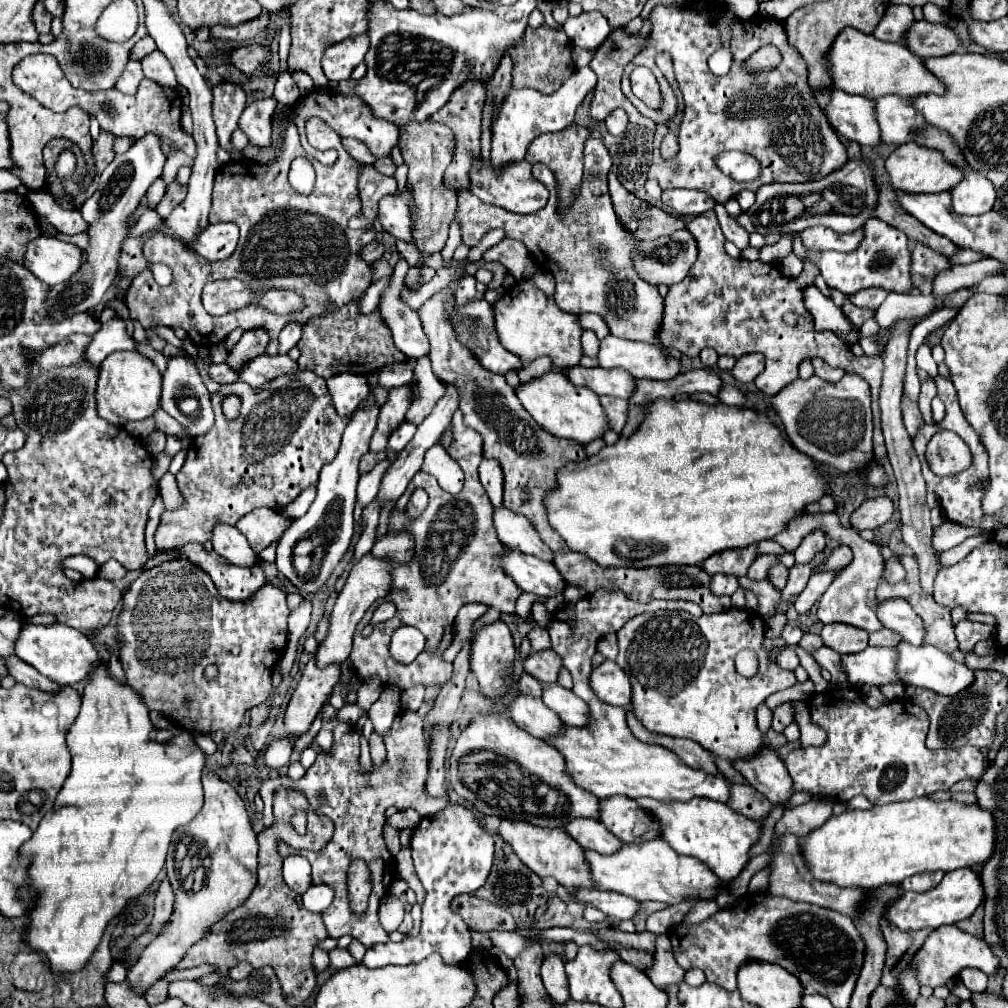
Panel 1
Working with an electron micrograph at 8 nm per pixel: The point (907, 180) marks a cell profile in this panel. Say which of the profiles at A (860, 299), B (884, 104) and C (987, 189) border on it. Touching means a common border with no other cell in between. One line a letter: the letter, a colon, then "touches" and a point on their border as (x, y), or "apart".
A: apart
B: touches (932, 148)
C: touches (959, 182)

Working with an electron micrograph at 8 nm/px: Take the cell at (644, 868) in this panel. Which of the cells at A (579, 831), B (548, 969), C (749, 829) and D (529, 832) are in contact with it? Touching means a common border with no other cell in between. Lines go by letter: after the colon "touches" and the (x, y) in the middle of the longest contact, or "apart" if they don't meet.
A: touches (601, 852)
B: apart
C: touches (691, 856)
D: touches (586, 863)

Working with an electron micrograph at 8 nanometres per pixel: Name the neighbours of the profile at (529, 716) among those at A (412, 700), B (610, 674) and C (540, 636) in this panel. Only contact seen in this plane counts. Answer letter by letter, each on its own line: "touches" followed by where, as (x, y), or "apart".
A: apart
B: apart
C: apart

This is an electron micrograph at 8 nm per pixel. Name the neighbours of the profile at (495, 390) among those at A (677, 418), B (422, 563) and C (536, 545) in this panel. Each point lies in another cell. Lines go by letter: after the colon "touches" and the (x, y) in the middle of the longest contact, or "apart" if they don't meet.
A: touches (549, 490)
B: touches (474, 430)
C: touches (530, 522)

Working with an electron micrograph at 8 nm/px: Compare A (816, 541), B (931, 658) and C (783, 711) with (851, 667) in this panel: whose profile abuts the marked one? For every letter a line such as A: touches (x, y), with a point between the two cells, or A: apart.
A: apart
B: touches (895, 665)
C: apart

